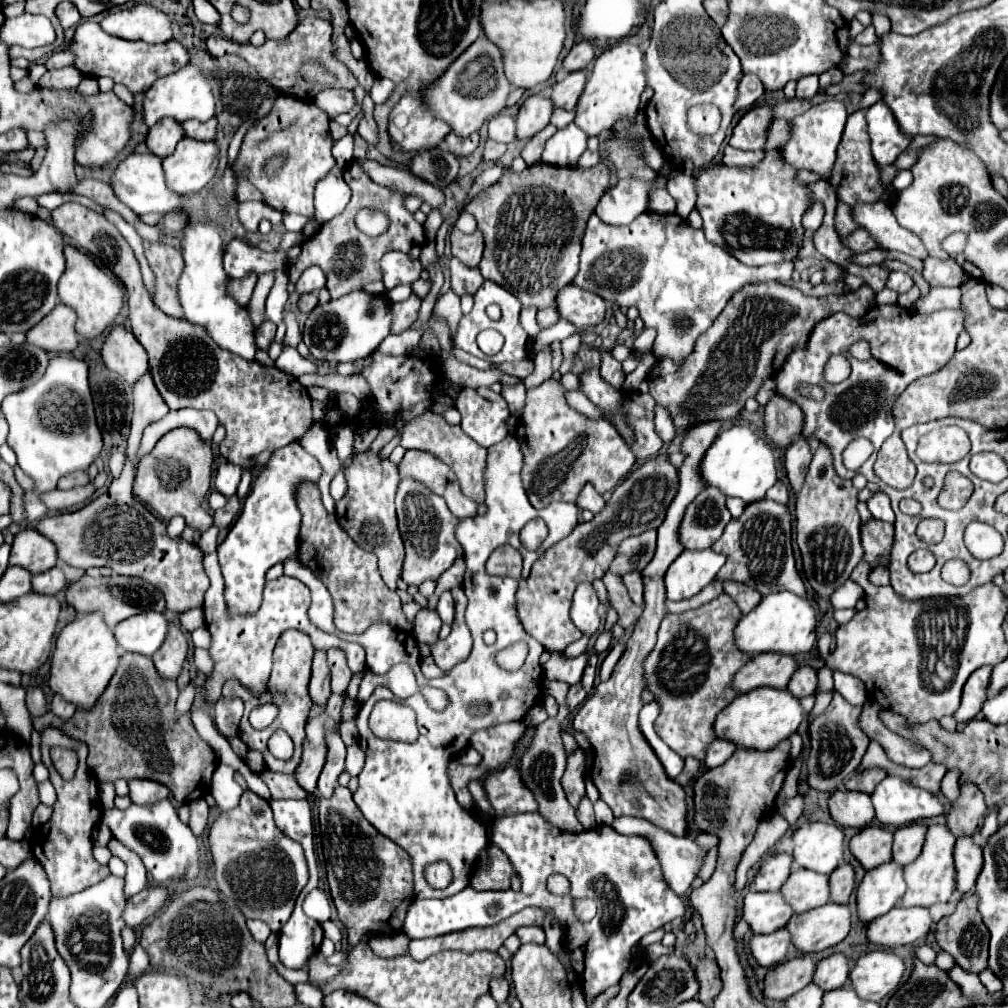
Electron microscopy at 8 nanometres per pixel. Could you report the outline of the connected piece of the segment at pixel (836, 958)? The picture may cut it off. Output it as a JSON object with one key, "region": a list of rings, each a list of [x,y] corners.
{"region":[[[833,954],[817,964],[813,974],[813,984],[829,992],[845,986],[847,978],[849,978],[849,960],[843,954]]]}

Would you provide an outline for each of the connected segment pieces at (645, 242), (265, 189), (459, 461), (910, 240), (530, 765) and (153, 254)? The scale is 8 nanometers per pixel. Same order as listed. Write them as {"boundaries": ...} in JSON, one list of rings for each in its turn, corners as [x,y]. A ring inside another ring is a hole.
{"boundaries":[[[[643,212],[627,226],[605,224],[597,214],[591,214],[581,246],[581,266],[575,286],[617,306],[637,306],[645,326],[657,330],[655,356],[669,356],[675,362],[685,360],[697,336],[713,324],[733,292],[749,282],[789,282],[793,274],[793,262],[759,268],[741,264],[729,252],[709,244],[701,230],[693,230],[677,214]]],[[[281,94],[267,118],[257,122],[245,136],[241,152],[233,164],[233,170],[247,166],[249,180],[263,194],[263,202],[279,212],[295,212],[303,216],[313,216],[313,192],[315,184],[329,174],[335,166],[331,154],[333,140],[329,140],[329,116],[321,112],[315,104],[303,102],[291,96]],[[287,152],[287,164],[271,178],[263,172],[263,164],[273,154]]],[[[425,412],[405,426],[403,436],[401,436],[401,446],[433,452],[441,462],[445,462],[445,464],[449,464],[449,468],[453,468],[453,472],[457,474],[457,480],[461,484],[463,494],[467,498],[471,498],[473,502],[483,504],[483,500],[485,500],[483,468],[485,468],[485,460],[487,460],[487,450],[483,446],[479,446],[473,438],[469,438],[459,424],[453,426],[443,416],[433,414],[433,412]]],[[[871,202],[871,204],[855,204],[851,208],[851,216],[857,222],[859,228],[867,230],[869,236],[875,240],[877,246],[885,250],[899,250],[909,256],[925,260],[929,254],[925,252],[925,246],[913,232],[901,228],[891,212],[891,208],[883,202]]],[[[543,680],[541,684],[543,692],[551,694],[557,704],[559,704],[559,714],[557,718],[549,718],[545,720],[543,724],[539,724],[535,728],[535,734],[533,734],[533,740],[529,744],[529,748],[525,750],[525,754],[521,756],[521,764],[519,764],[519,772],[521,772],[521,780],[523,784],[533,792],[537,804],[539,804],[539,814],[553,826],[559,824],[559,810],[561,810],[561,828],[565,828],[567,832],[581,832],[583,826],[577,822],[575,818],[575,808],[565,800],[565,792],[561,788],[561,776],[565,772],[565,764],[567,764],[567,752],[563,748],[563,742],[561,742],[561,736],[559,736],[559,730],[561,730],[561,720],[569,714],[567,706],[565,706],[565,696],[567,696],[567,690],[569,690],[569,684],[565,682],[549,682],[549,680]],[[555,800],[561,800],[561,806],[559,802]]],[[[143,240],[145,256],[157,276],[157,306],[171,318],[183,318],[183,308],[179,304],[177,282],[185,268],[183,256],[163,244],[149,244]]]]}

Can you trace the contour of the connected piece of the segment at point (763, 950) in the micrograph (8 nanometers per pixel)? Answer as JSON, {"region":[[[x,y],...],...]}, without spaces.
{"region":[[[781,928],[777,932],[773,932],[773,934],[753,936],[749,946],[751,946],[751,954],[755,956],[755,960],[761,966],[771,968],[771,966],[779,964],[785,958],[785,954],[787,954],[787,950],[791,946],[791,938],[789,938],[787,928]]]}

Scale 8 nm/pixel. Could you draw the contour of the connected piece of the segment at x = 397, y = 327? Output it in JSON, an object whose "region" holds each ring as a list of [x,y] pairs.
{"region":[[[411,294],[409,300],[405,300],[405,302],[391,304],[391,314],[393,314],[393,324],[389,328],[391,334],[405,332],[417,320],[419,308],[421,308],[421,300],[415,294]]]}

